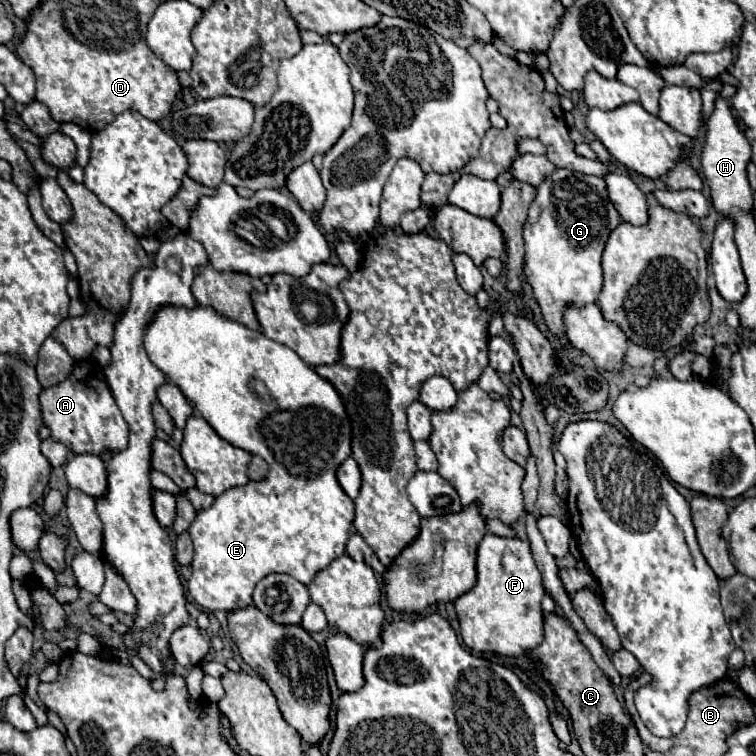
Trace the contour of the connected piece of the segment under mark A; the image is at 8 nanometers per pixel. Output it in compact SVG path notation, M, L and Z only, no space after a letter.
M78 361L64 383L44 389L40 407L44 423L52 431L50 437L62 441L74 453L100 455L104 449L124 449L128 443L128 425L104 381L102 367L94 361Z

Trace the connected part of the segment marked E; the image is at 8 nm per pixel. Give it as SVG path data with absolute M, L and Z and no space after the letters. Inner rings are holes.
M204 305L158 307L144 329L144 349L224 441L260 455L270 465L266 479L224 491L210 509L198 511L190 525L194 559L188 591L194 601L210 611L236 611L254 605L252 591L268 573L286 573L308 585L318 569L344 553L354 521L354 503L336 481L338 465L350 455L350 423L332 383L322 379L286 345Z

